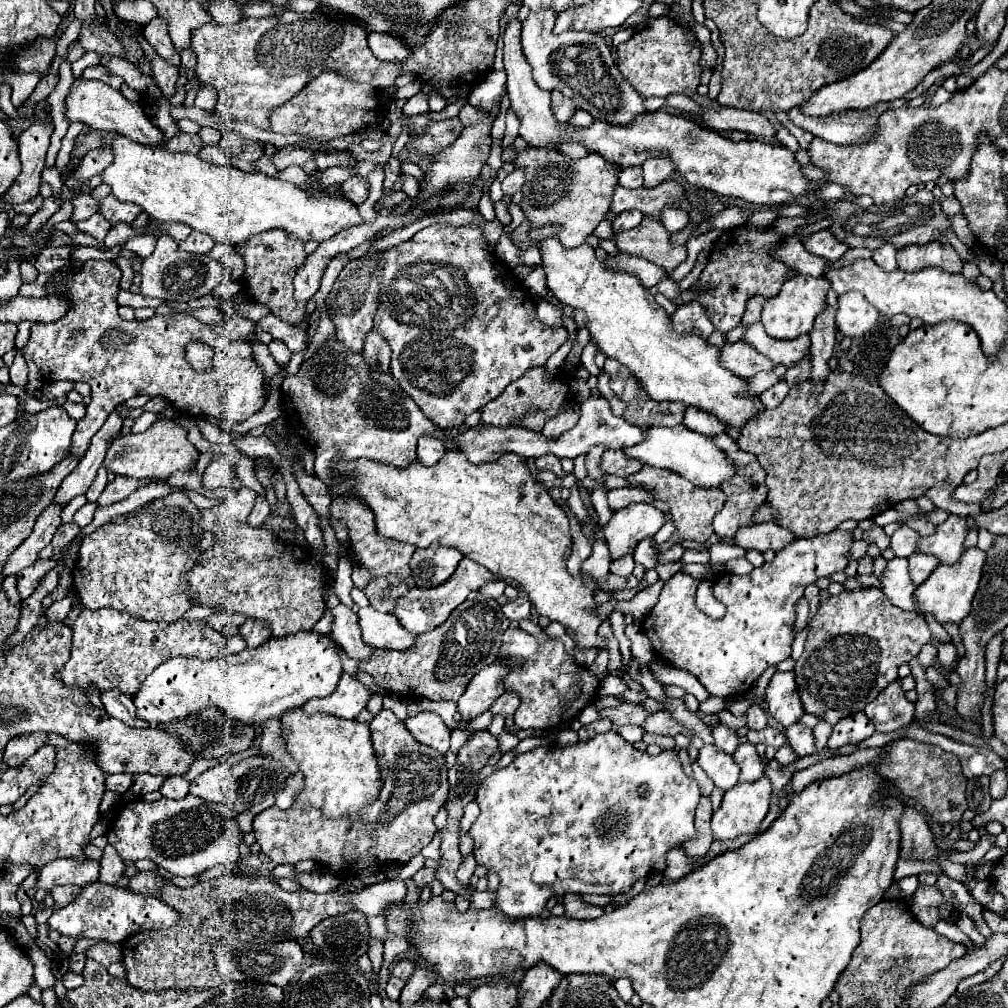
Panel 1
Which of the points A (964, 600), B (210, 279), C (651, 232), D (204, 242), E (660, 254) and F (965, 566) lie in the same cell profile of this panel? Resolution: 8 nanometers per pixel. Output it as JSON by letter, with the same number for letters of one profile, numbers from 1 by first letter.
{"A":1,"B":2,"C":3,"D":4,"E":3,"F":1}

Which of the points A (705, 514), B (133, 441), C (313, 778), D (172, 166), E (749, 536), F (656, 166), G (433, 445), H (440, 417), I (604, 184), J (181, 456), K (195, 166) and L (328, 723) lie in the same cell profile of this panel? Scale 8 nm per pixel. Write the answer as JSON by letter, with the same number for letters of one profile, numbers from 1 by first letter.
{"A":1,"B":2,"C":3,"D":4,"E":5,"F":6,"G":7,"H":8,"I":9,"J":2,"K":4,"L":3}

